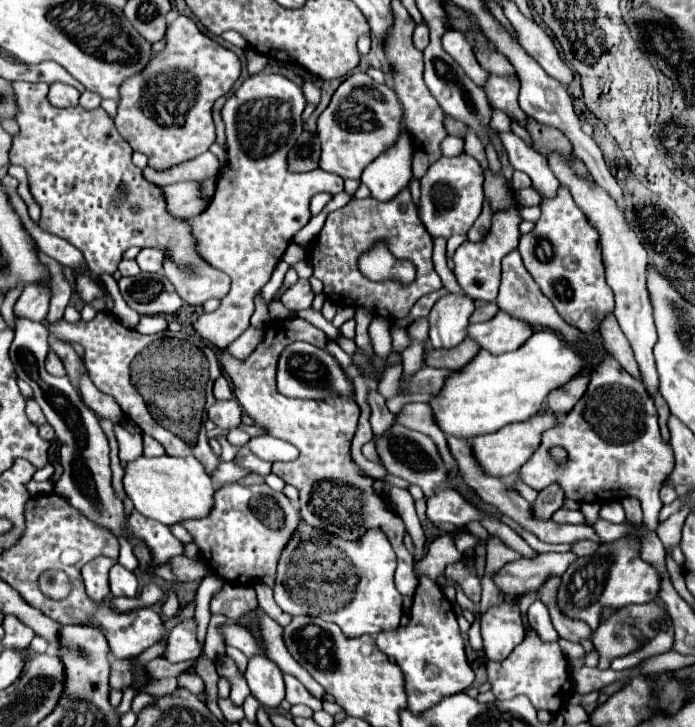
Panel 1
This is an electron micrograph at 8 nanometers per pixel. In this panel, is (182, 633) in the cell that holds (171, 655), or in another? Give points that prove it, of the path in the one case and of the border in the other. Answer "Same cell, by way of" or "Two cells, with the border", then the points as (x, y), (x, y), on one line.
Same cell, by way of (182, 646)

